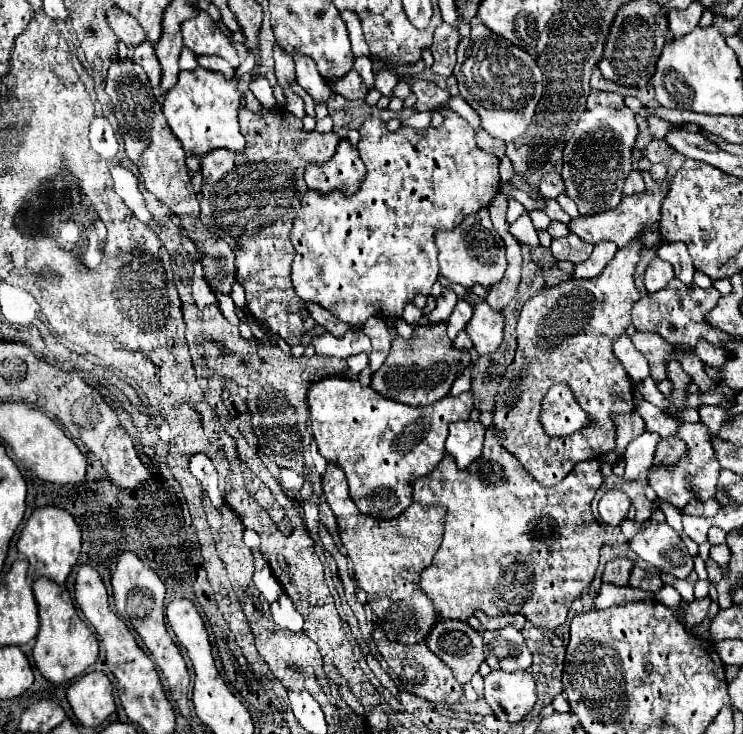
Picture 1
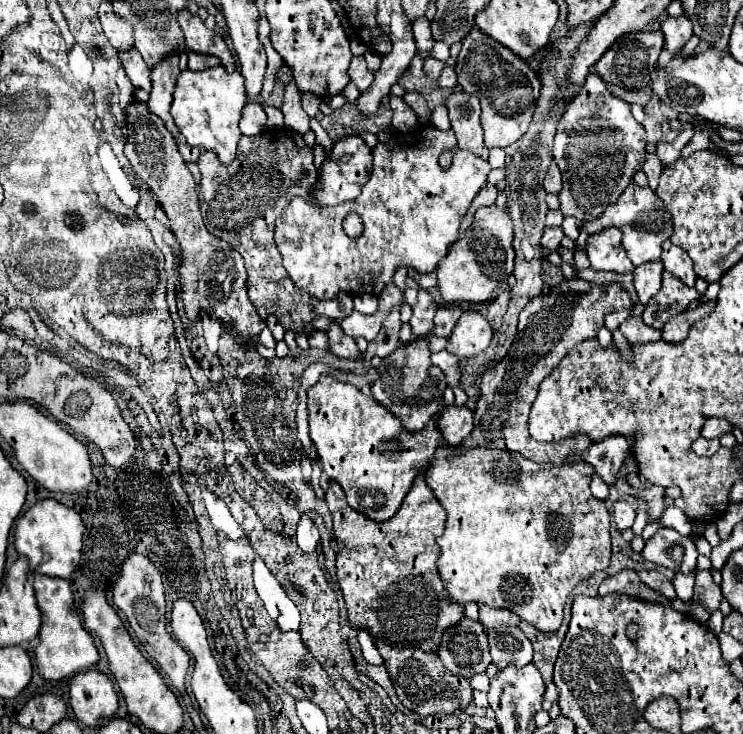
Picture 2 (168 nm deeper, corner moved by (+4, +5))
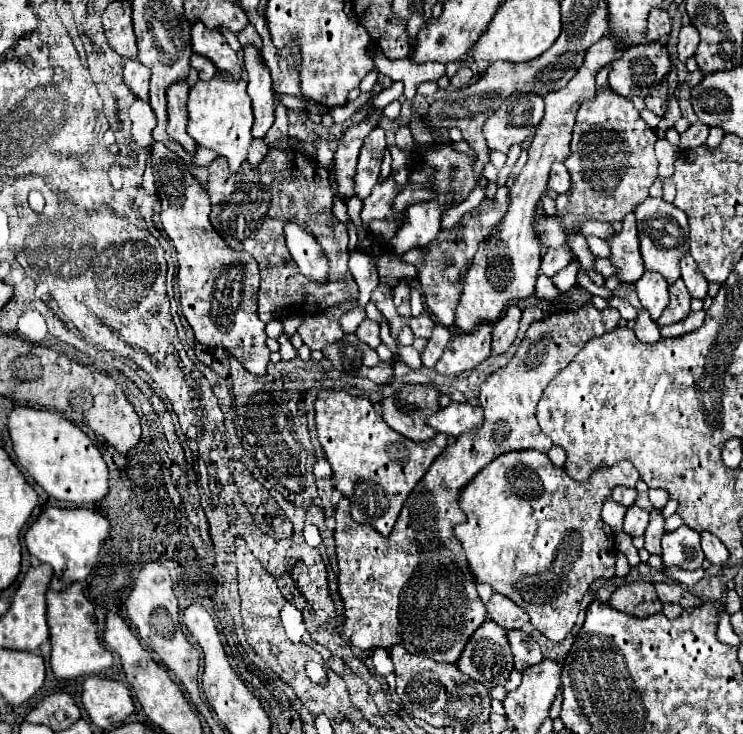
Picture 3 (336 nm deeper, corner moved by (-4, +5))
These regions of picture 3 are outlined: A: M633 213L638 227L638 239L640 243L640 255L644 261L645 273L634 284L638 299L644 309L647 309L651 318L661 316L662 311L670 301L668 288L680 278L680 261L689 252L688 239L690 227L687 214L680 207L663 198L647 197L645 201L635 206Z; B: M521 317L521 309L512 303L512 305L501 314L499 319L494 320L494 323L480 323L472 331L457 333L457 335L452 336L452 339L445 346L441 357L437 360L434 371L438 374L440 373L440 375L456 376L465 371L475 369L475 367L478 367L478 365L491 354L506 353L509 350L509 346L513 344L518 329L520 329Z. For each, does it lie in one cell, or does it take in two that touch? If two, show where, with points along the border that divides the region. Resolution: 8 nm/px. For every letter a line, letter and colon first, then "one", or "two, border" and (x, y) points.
A: two, border (645, 270), (655, 270), (669, 284)
B: two, border (492, 324), (490, 342), (492, 353)

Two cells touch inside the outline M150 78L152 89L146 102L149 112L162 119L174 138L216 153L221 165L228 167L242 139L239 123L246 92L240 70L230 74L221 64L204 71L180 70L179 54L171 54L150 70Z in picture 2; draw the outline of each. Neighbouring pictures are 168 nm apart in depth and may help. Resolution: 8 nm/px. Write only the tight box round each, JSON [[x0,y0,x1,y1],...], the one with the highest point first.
[[146,54,181,140],[170,64,246,167]]

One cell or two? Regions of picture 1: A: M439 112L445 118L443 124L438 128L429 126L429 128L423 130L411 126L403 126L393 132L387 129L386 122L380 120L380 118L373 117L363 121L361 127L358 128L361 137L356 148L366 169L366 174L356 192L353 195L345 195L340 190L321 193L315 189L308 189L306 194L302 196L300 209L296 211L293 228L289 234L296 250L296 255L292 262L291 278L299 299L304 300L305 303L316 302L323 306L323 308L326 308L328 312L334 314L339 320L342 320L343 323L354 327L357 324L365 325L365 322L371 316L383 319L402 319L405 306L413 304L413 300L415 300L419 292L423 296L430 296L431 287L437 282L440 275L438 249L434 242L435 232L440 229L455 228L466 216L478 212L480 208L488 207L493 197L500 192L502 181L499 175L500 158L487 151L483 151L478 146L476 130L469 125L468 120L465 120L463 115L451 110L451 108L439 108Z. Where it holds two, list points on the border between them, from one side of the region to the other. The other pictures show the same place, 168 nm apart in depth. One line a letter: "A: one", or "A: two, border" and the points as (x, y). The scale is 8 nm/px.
A: one

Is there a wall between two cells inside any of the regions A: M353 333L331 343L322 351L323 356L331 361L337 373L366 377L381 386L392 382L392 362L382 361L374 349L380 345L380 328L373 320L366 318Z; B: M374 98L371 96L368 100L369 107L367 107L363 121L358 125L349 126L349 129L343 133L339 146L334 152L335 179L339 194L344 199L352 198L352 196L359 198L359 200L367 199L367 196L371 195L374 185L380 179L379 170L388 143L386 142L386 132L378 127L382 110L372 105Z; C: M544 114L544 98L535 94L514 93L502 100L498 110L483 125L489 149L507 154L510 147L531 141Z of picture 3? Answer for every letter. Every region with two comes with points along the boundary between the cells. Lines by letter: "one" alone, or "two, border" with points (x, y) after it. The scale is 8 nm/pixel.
A: two, border (353, 332), (363, 341), (373, 350)
B: two, border (377, 127), (363, 140), (360, 147), (352, 178), (354, 195)
C: one

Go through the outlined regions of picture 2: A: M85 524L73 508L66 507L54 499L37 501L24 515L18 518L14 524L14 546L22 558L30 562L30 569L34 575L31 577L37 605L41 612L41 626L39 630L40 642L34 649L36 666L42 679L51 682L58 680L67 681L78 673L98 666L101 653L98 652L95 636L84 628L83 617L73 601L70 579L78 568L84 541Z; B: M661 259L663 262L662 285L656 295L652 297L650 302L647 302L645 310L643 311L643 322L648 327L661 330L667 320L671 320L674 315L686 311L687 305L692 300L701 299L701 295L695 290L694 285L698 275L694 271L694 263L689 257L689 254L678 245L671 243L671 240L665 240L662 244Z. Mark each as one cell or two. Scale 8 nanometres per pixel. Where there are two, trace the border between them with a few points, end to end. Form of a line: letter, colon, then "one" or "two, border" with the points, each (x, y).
A: two, border (34, 574), (45, 574), (49, 577), (69, 580)
B: two, border (664, 270), (670, 271), (685, 285), (693, 288)

